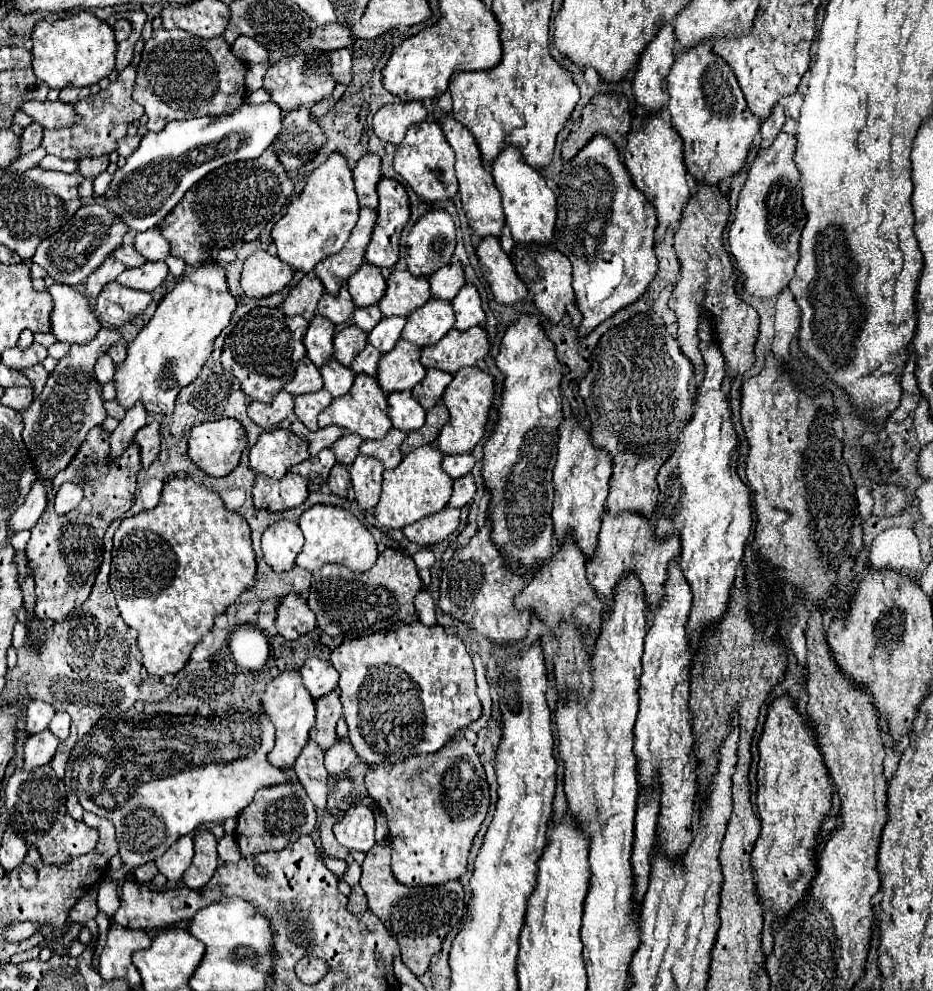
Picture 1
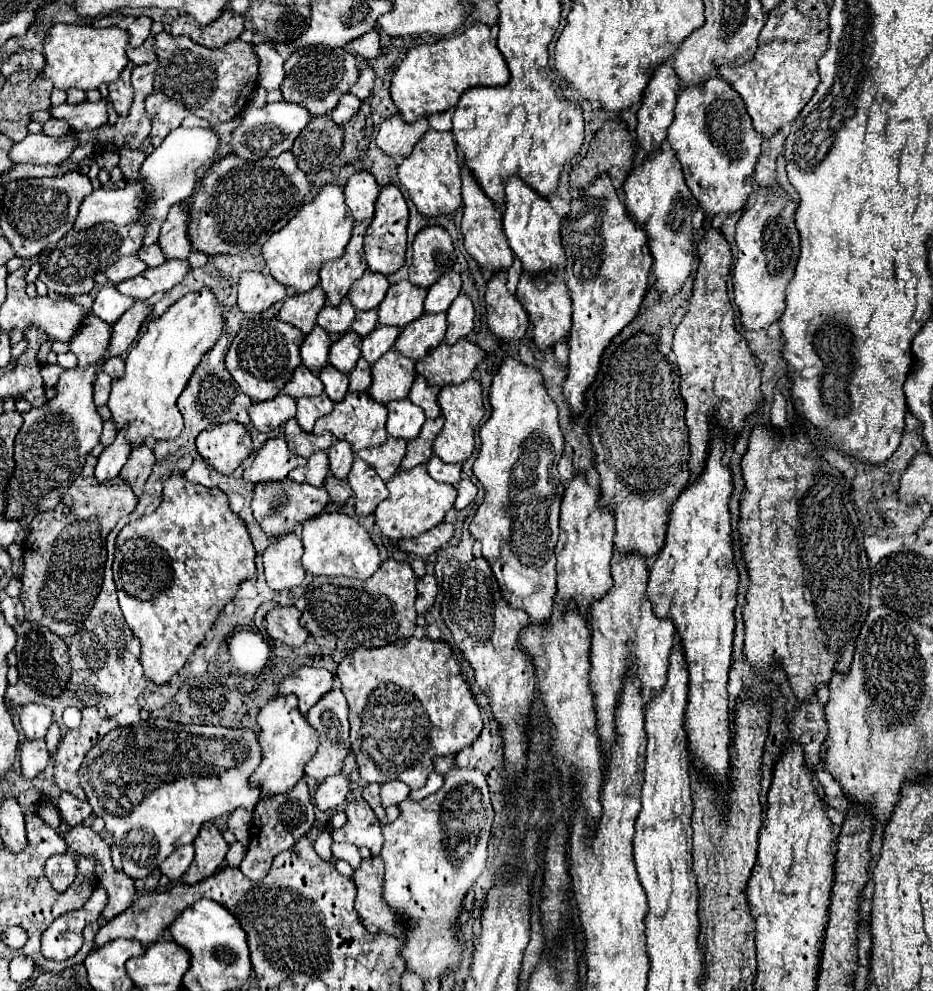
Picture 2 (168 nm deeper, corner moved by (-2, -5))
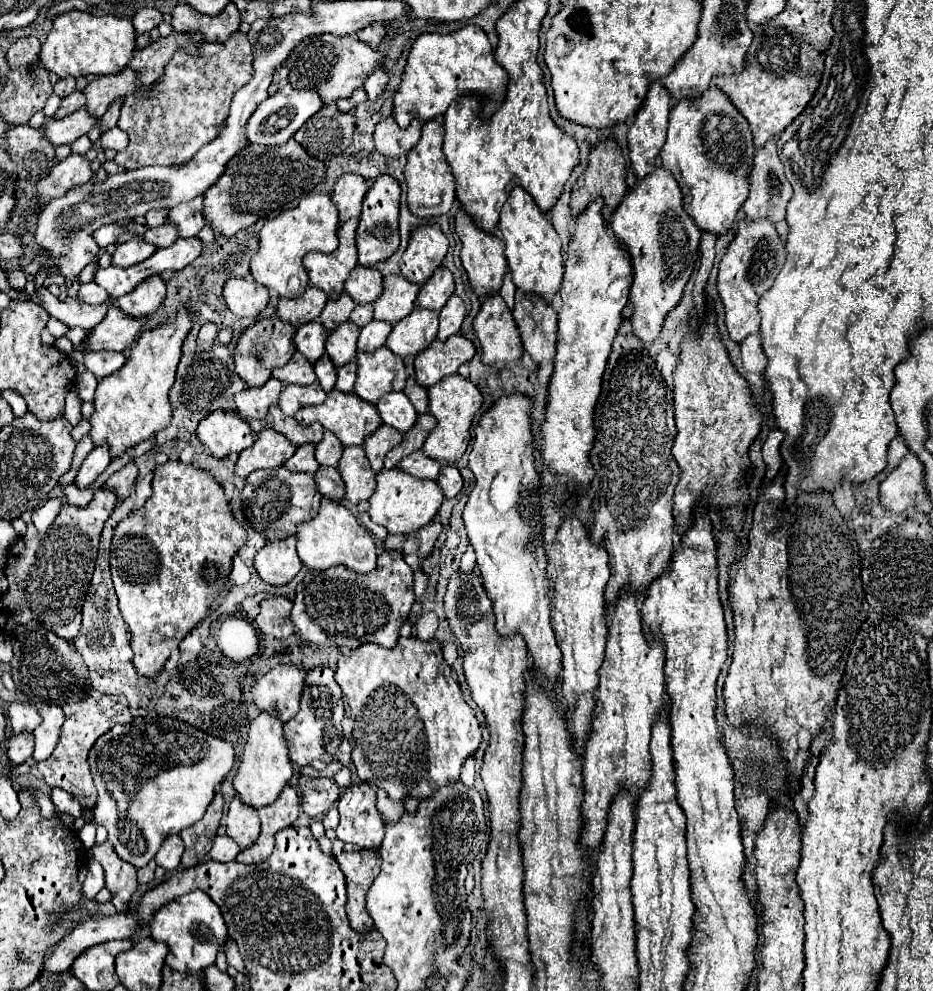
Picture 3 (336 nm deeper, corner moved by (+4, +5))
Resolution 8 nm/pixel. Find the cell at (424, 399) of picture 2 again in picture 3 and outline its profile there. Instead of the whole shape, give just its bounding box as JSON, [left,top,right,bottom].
[403,366,427,414]

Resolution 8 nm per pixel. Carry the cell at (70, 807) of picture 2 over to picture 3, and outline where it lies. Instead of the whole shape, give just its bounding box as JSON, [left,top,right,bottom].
[51,788,83,818]

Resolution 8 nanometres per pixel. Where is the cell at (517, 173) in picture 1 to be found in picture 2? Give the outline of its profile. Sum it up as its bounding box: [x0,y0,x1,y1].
[503,174,565,272]

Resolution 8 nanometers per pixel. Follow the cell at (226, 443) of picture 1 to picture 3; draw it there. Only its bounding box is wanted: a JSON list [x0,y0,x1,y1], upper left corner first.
[197,410,255,458]

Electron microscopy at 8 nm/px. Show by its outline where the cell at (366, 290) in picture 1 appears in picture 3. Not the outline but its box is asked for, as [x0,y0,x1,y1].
[345,266,381,304]

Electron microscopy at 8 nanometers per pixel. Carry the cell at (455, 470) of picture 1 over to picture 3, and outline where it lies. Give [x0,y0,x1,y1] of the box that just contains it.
[397,450,441,480]

